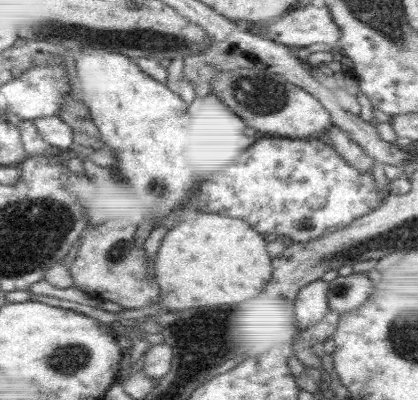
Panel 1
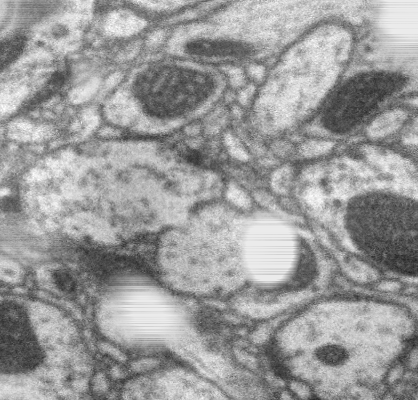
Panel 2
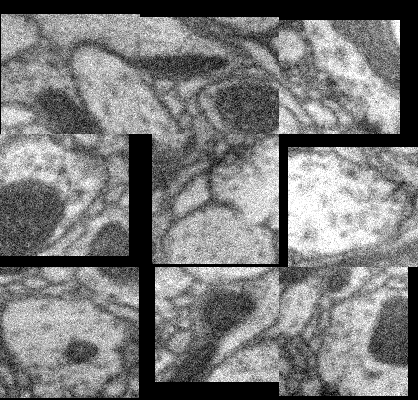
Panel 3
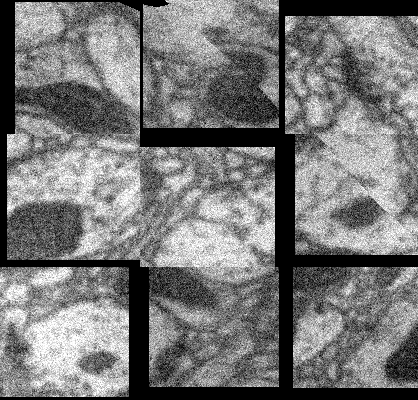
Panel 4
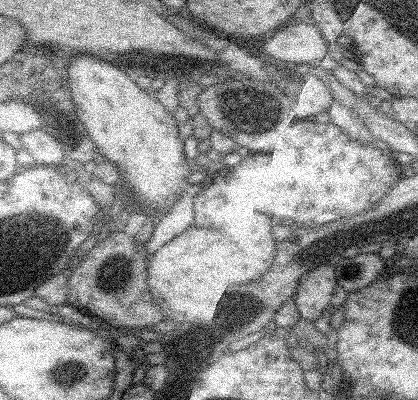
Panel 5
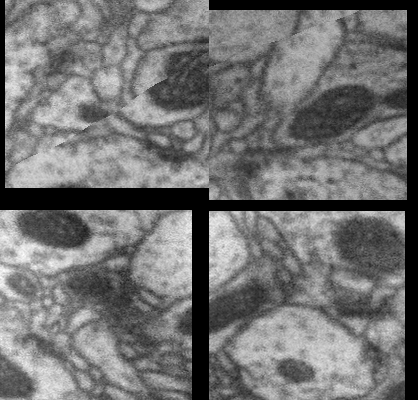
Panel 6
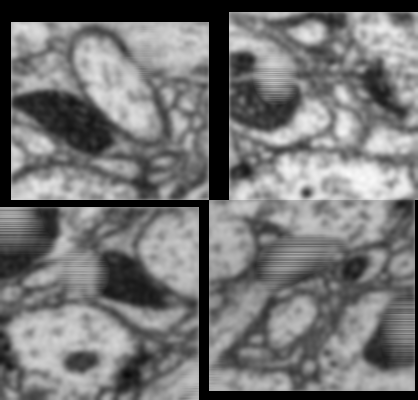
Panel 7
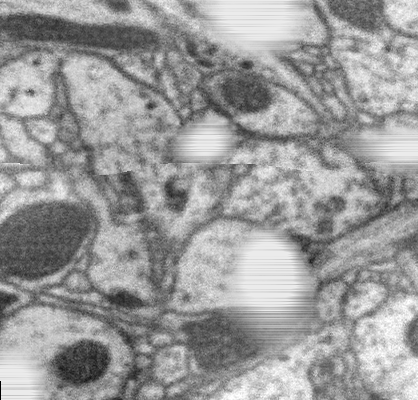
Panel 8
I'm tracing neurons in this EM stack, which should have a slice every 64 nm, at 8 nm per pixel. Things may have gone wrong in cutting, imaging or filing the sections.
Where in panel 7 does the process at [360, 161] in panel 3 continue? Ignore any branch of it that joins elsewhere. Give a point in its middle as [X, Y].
[348, 127]

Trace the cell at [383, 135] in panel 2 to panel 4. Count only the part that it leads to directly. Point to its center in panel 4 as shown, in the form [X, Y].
[46, 133]

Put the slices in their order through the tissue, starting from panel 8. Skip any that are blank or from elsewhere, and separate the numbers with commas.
8, 1, 5, 3, 2, 7, 4, 6

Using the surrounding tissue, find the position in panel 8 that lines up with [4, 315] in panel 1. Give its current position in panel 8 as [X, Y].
[22, 317]

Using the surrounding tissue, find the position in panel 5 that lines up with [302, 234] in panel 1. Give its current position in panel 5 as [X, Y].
[308, 217]

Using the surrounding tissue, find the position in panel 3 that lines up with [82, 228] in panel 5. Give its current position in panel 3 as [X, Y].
[77, 200]

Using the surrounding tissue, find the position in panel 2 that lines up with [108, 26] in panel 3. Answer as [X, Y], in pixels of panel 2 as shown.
[310, 13]

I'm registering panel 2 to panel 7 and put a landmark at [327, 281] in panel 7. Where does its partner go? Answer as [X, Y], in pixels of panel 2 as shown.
[87, 291]

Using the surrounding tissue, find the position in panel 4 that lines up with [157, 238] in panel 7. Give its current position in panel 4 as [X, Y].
[176, 255]

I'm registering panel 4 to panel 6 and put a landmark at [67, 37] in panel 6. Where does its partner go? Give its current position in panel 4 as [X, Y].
[359, 60]

